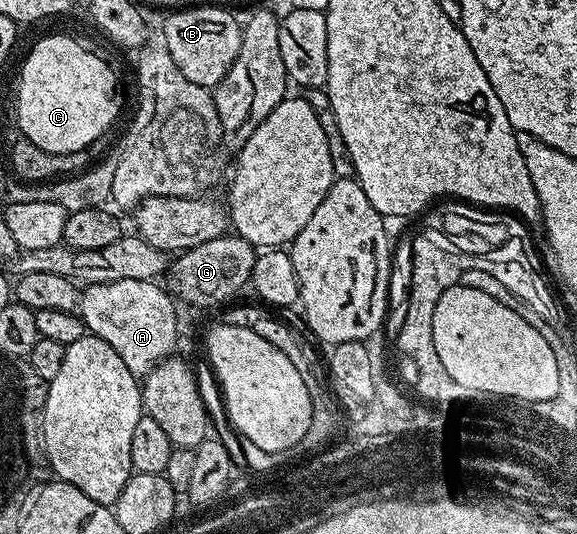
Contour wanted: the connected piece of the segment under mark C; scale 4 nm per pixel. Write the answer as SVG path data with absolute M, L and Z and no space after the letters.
M54 34L51 38L42 38L30 50L30 55L26 58L26 63L22 66L22 79L18 82L18 126L21 137L32 140L32 144L36 144L40 148L44 148L44 152L56 152L63 154L64 152L76 152L77 150L85 150L93 147L94 141L109 128L118 118L118 82L114 79L114 70L101 58L98 54L93 54L90 50L85 50L80 43L74 38L65 38L62 34Z

